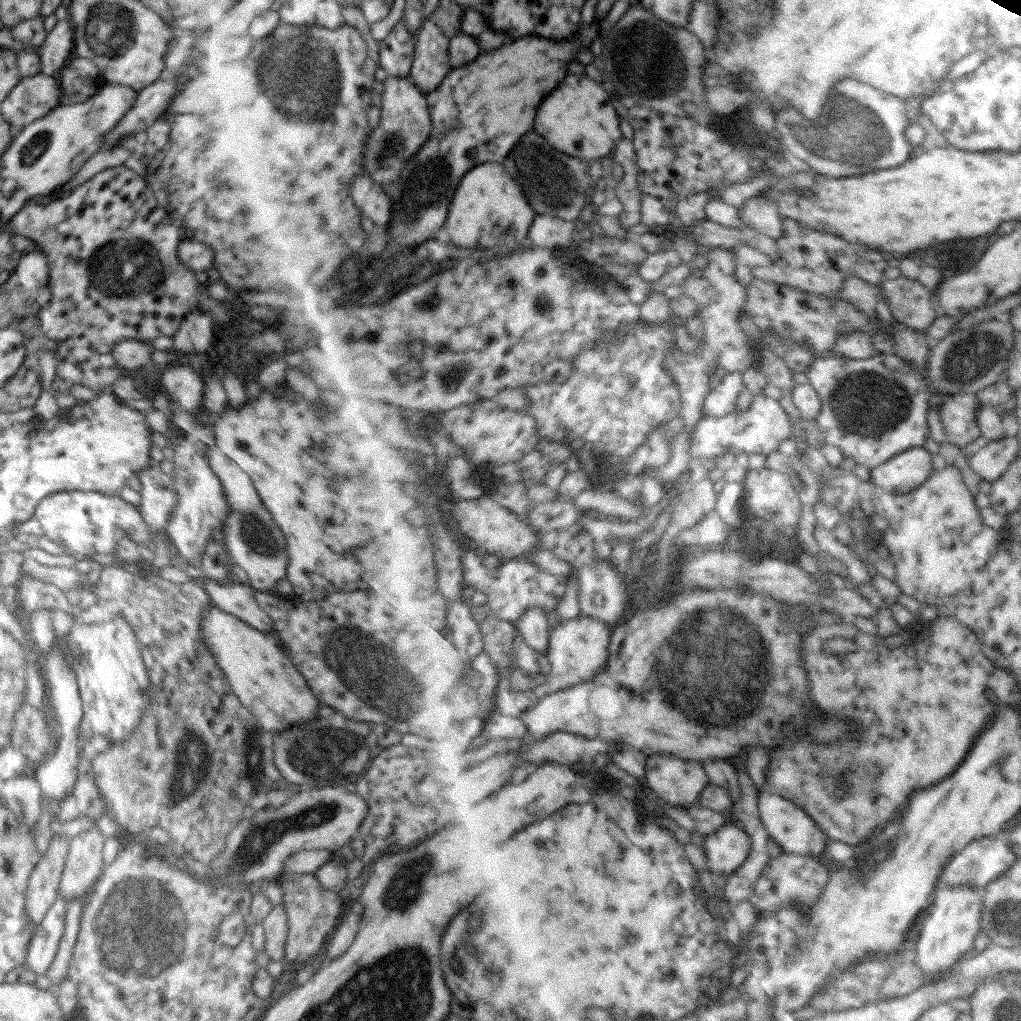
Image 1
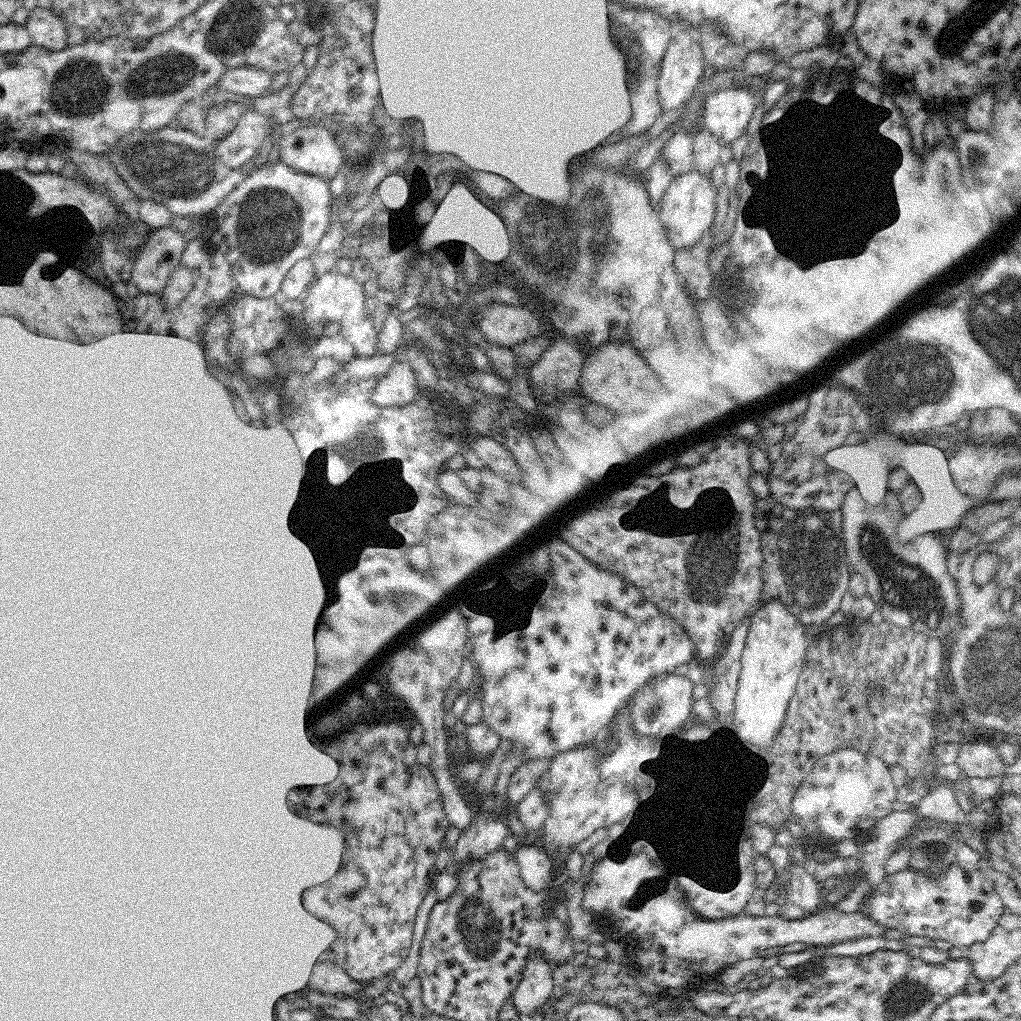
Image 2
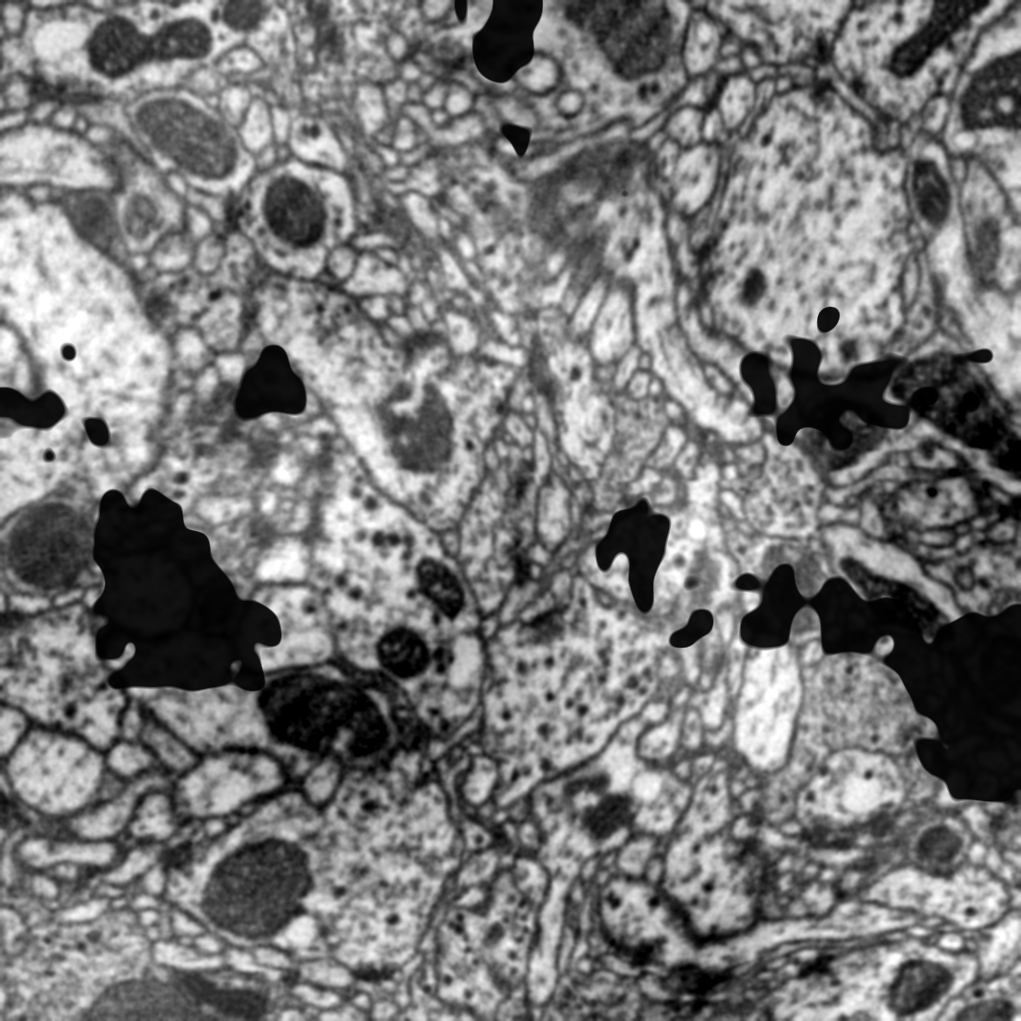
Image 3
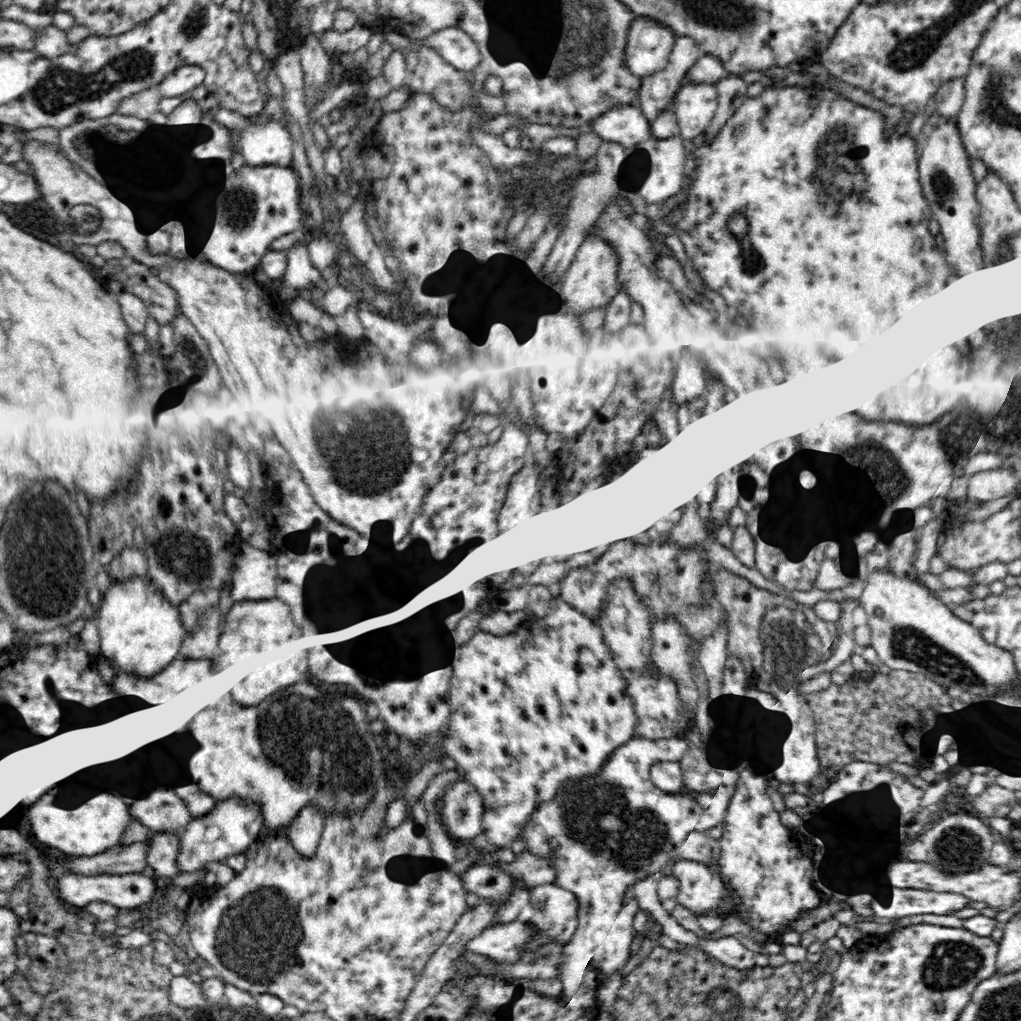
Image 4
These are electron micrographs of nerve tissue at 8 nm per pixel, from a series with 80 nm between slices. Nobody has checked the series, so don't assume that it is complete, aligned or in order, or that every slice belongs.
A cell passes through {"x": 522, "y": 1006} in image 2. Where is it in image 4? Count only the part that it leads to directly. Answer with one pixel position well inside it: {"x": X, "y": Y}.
{"x": 620, "y": 830}

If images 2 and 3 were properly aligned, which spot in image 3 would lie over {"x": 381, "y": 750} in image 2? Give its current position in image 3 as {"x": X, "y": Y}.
{"x": 400, "y": 768}

